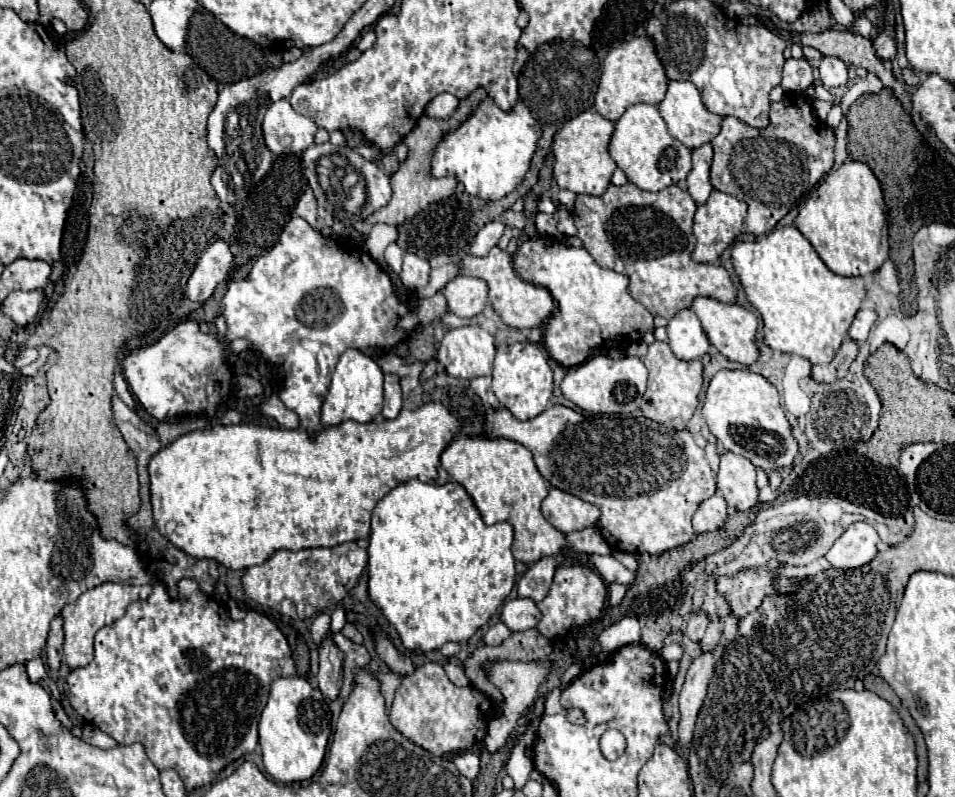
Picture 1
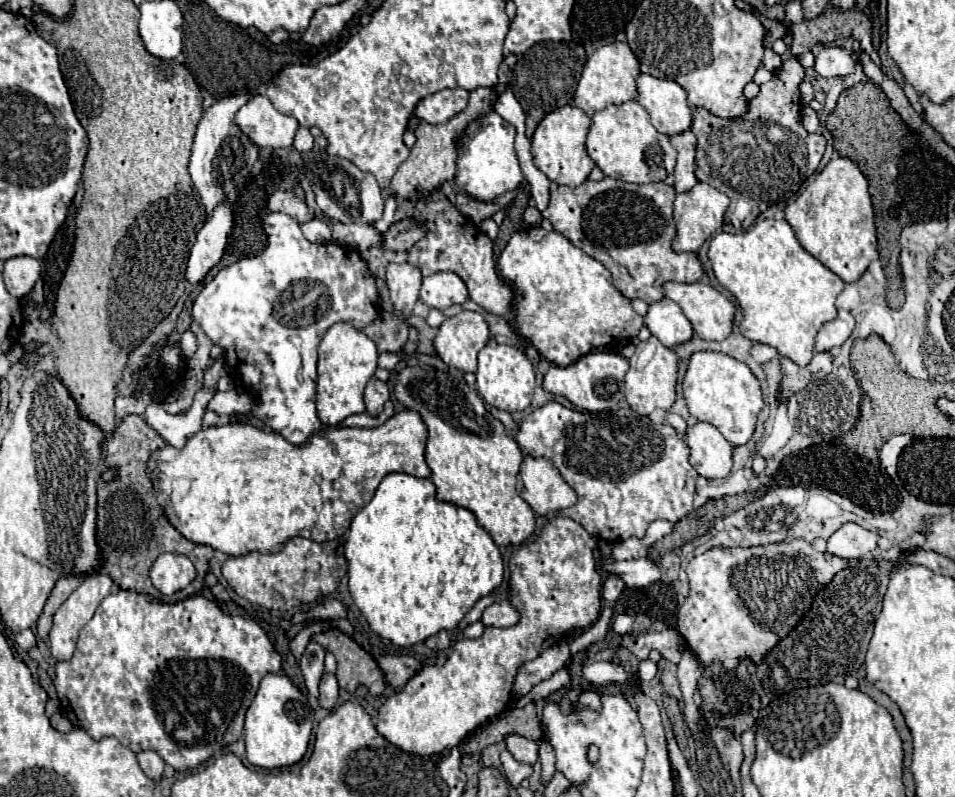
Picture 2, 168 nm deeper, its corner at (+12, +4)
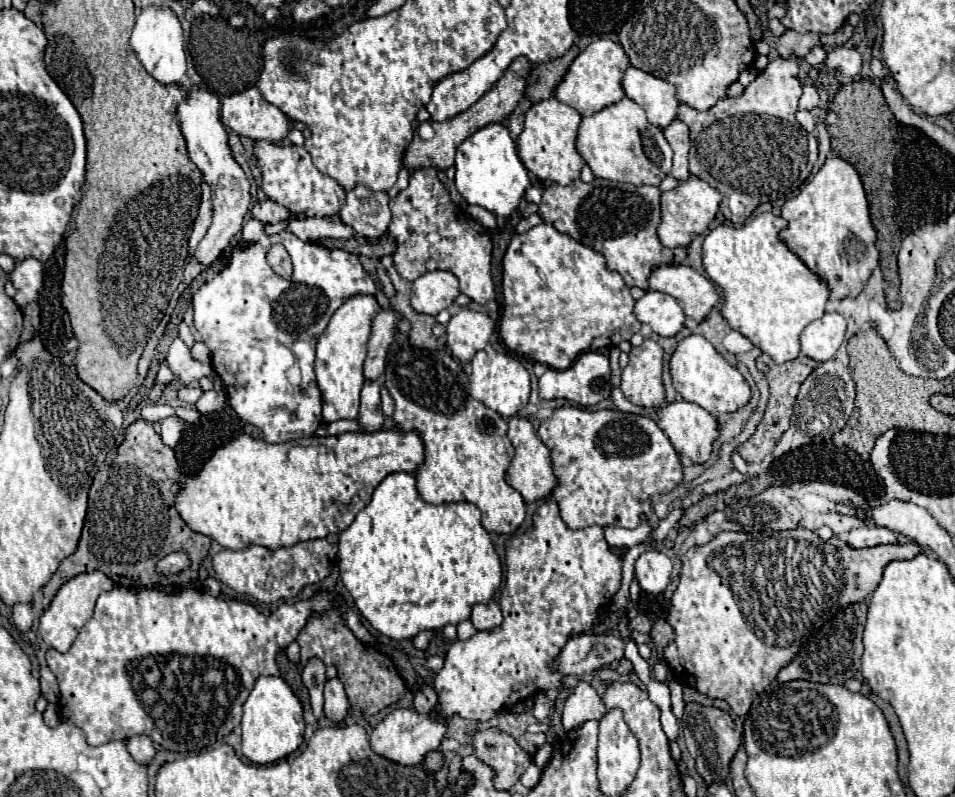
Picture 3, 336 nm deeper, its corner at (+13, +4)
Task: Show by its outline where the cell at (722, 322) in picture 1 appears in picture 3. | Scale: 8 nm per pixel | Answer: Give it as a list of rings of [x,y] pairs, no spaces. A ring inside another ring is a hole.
[[[661,265],[649,277],[649,287],[677,299],[683,313],[697,323],[721,301],[715,285],[689,265]]]

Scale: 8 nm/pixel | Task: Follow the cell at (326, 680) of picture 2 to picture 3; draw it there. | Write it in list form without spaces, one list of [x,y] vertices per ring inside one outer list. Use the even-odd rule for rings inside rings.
[[[327,679],[325,683],[325,717],[339,723],[349,711],[347,695],[339,679]]]

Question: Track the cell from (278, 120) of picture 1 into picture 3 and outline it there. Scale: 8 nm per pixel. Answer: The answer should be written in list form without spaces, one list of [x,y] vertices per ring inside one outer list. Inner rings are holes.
[[[257,87],[225,97],[221,101],[221,121],[237,135],[271,143],[283,141],[291,127],[285,113],[265,101]]]

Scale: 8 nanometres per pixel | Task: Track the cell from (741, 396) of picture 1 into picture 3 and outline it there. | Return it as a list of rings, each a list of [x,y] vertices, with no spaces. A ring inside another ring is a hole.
[[[689,335],[677,345],[671,357],[671,377],[673,387],[685,401],[697,403],[715,419],[723,419],[723,415],[731,415],[751,401],[751,389],[739,369],[727,363],[727,359],[701,335]]]

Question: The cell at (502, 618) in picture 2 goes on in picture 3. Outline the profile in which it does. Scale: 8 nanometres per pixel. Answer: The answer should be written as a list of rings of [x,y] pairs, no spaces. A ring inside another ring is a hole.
[[[489,601],[489,603],[479,603],[473,607],[471,613],[471,623],[475,625],[477,631],[485,631],[485,629],[493,629],[497,625],[501,625],[503,621],[503,613],[499,603]]]

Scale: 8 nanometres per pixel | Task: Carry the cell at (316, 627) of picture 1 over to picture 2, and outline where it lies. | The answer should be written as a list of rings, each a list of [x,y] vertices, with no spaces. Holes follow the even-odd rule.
[[[308,643],[302,659],[300,659],[300,669],[308,687],[308,693],[312,697],[318,697],[318,685],[320,677],[324,673],[324,651],[318,647],[318,643]]]

